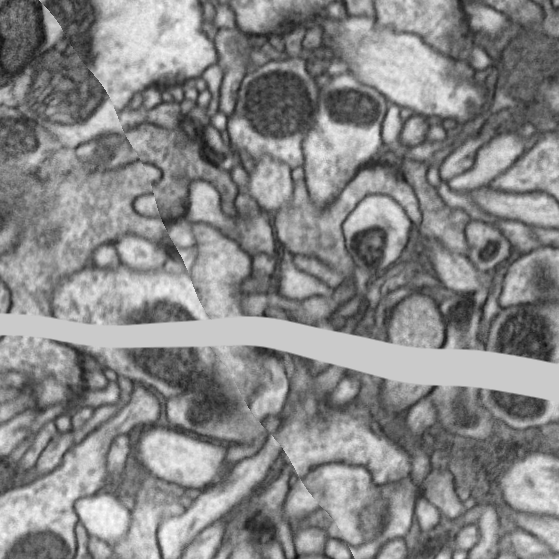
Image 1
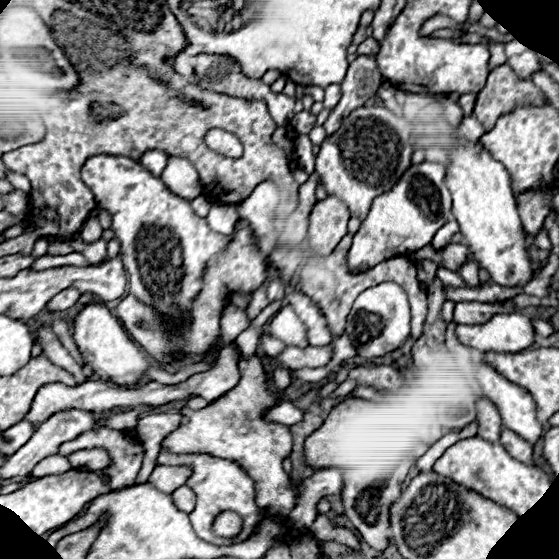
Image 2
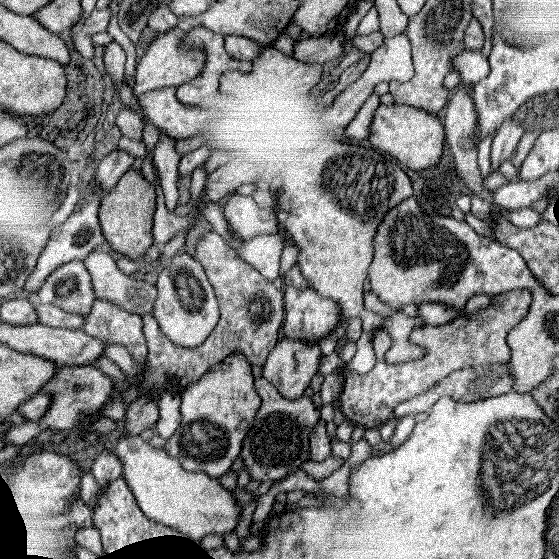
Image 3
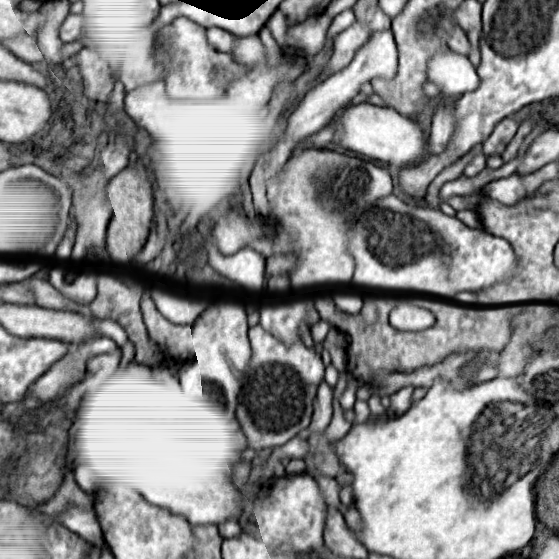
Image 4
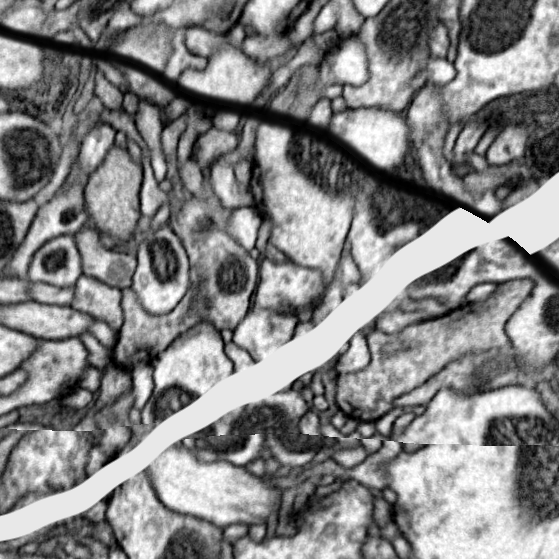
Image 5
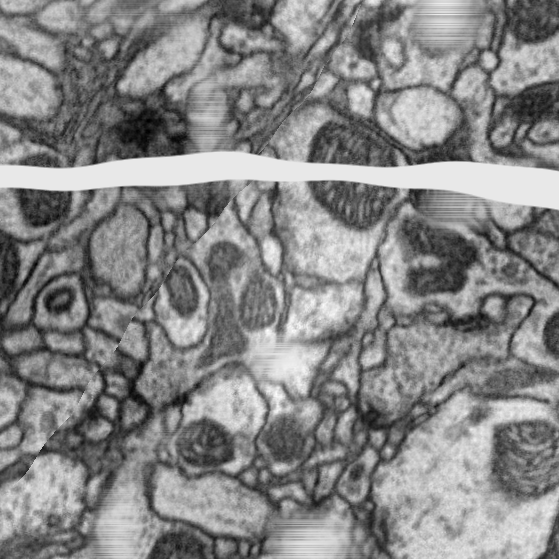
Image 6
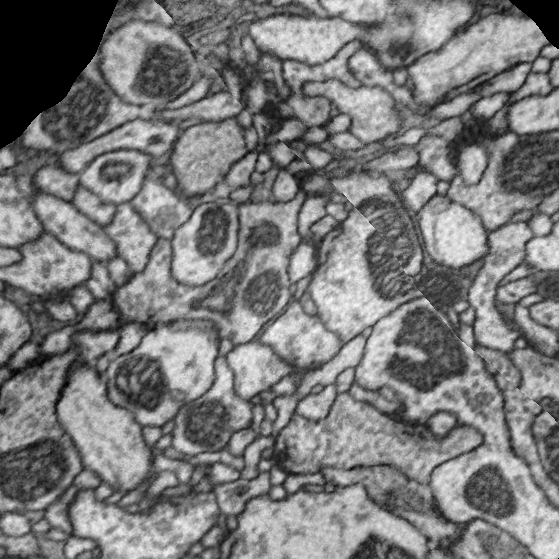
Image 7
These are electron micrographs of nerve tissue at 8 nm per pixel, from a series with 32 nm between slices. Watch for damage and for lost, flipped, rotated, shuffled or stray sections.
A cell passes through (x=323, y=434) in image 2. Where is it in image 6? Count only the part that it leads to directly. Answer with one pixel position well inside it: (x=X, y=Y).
(x=118, y=250)

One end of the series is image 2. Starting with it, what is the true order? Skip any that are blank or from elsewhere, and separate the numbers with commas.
2, 1, 4, 3, 5, 7, 6

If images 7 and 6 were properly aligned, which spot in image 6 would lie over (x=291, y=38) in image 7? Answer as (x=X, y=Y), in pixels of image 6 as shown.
(x=158, y=61)

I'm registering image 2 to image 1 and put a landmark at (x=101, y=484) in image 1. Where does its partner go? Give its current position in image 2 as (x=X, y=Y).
(x=27, y=314)

